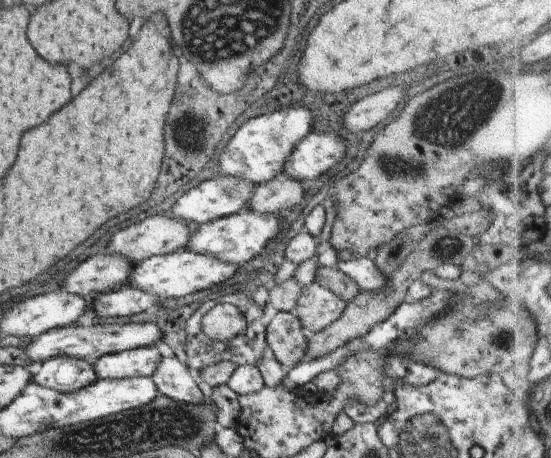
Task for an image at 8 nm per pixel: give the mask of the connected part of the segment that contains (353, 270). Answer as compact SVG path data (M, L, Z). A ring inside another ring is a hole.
M338 251L337 268L354 279L361 289L378 292L378 290L382 290L390 281L389 278L386 278L386 276L376 268L372 256L352 258L351 260L345 261L340 258L341 253L342 252Z

